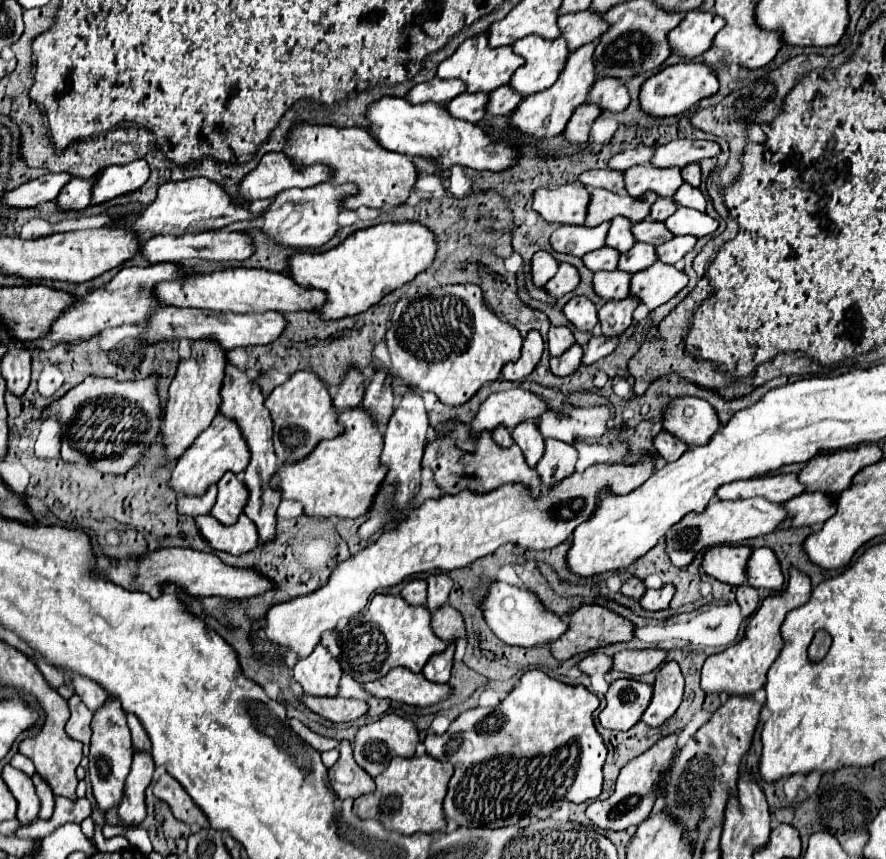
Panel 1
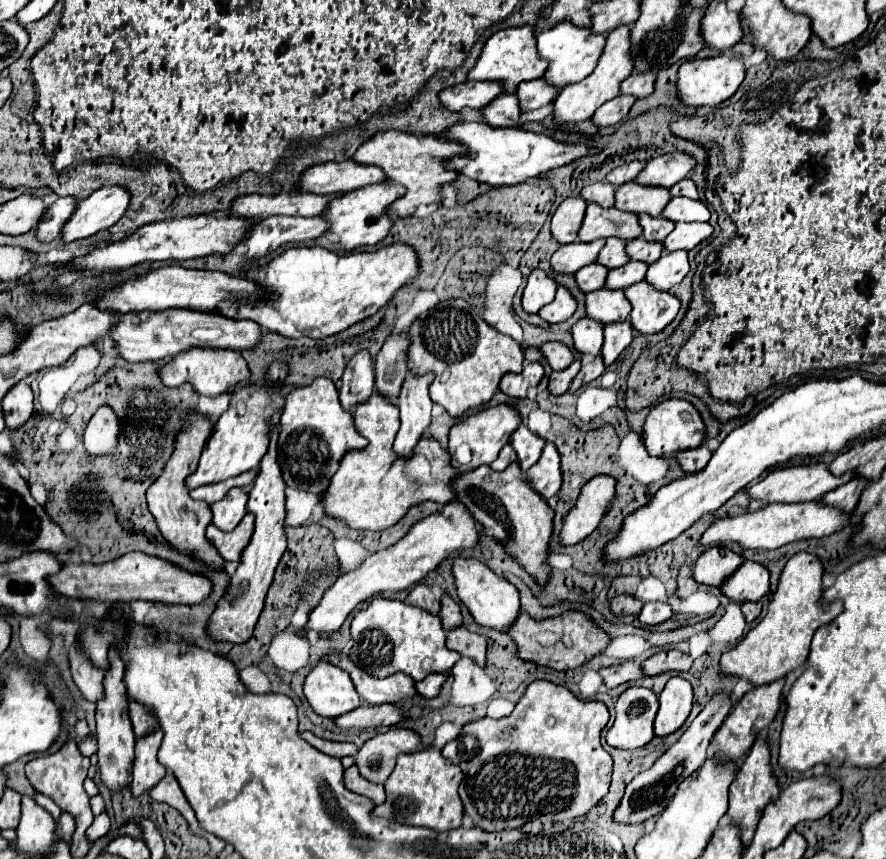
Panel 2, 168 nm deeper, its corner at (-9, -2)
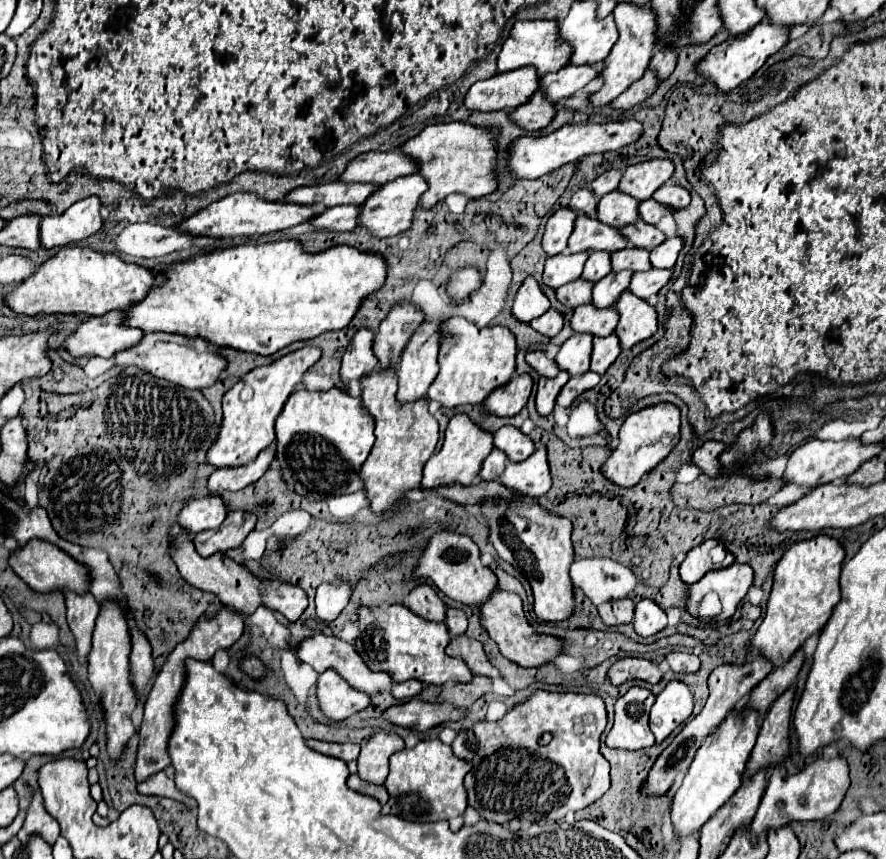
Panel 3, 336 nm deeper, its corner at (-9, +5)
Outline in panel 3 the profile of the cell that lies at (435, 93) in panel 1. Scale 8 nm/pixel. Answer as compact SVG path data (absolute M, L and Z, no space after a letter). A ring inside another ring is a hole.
M521 67L477 81L465 93L465 107L471 111L499 111L525 103L539 87L535 67Z

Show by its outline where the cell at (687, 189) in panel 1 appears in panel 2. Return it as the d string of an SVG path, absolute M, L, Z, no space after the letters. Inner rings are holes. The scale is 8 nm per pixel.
M683 196L671 198L661 212L663 218L671 222L707 222L709 208L699 200L687 200Z

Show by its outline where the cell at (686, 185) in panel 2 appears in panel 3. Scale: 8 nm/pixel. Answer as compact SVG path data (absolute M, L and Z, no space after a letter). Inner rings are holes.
M665 183L663 187L659 187L659 189L653 193L653 197L655 197L655 201L673 205L673 207L677 207L677 209L687 207L689 201L691 201L691 193L689 193L685 187L675 185L675 183Z

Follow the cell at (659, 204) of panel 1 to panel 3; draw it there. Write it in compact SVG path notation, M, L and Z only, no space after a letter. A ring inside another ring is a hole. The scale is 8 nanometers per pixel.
M635 221L635 223L631 223L631 225L625 225L623 229L621 229L621 233L635 245L635 247L643 247L643 249L653 249L653 247L657 247L657 245L661 245L665 239L667 239L667 235L665 233L661 233L655 225L647 225L645 221Z

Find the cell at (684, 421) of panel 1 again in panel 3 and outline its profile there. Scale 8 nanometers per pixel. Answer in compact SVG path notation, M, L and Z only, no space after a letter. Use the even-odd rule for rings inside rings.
M657 403L637 413L631 413L619 431L619 445L613 449L613 455L603 465L605 477L621 487L637 485L639 479L643 479L679 443L679 429L681 411L673 403Z

